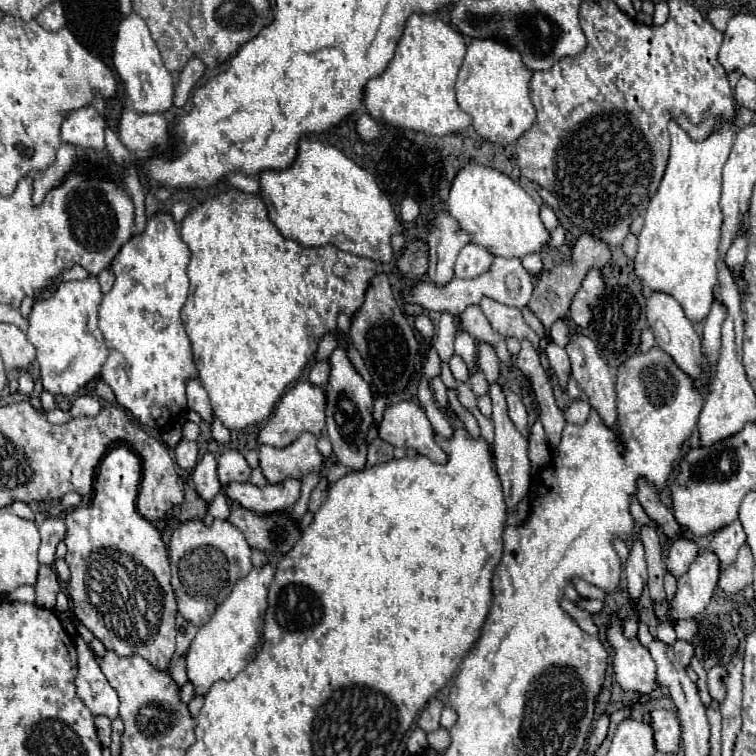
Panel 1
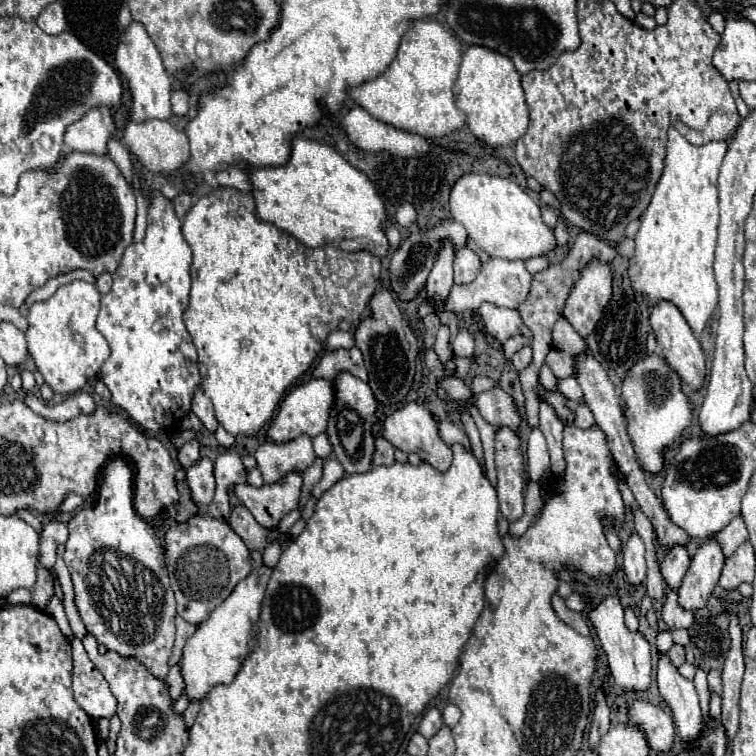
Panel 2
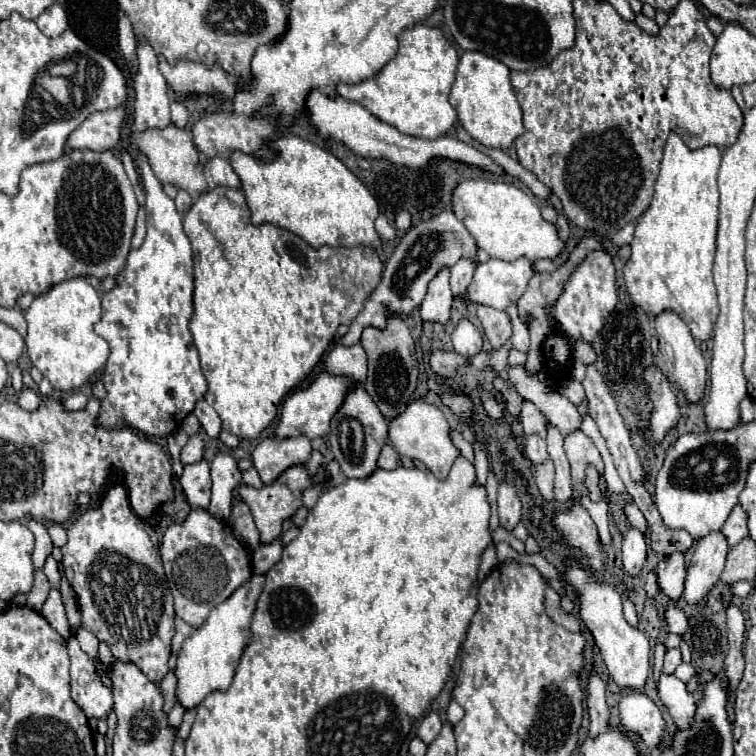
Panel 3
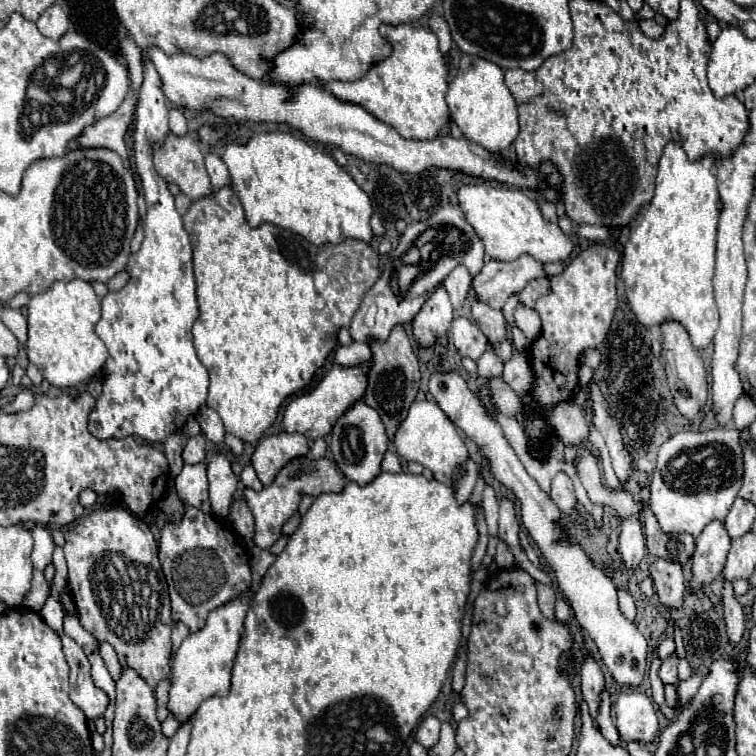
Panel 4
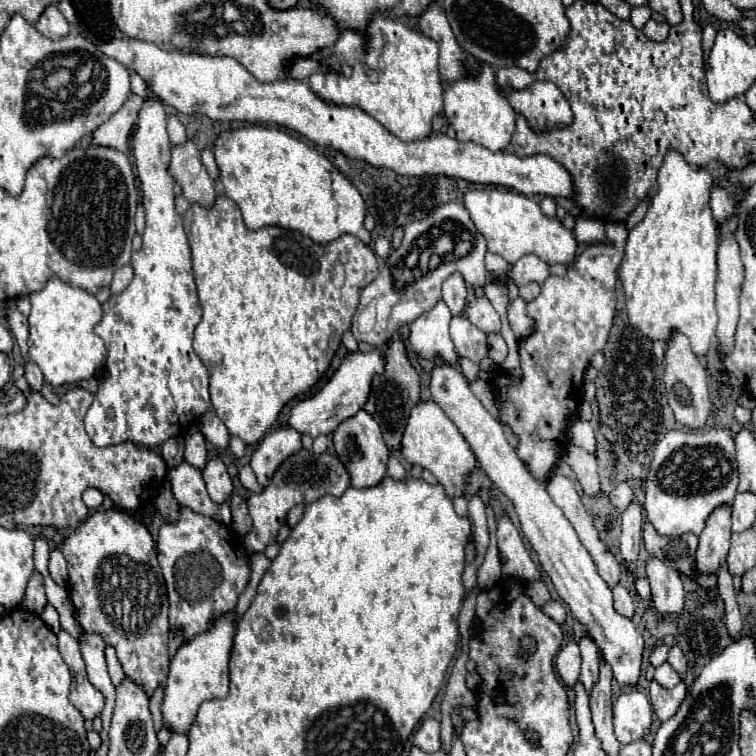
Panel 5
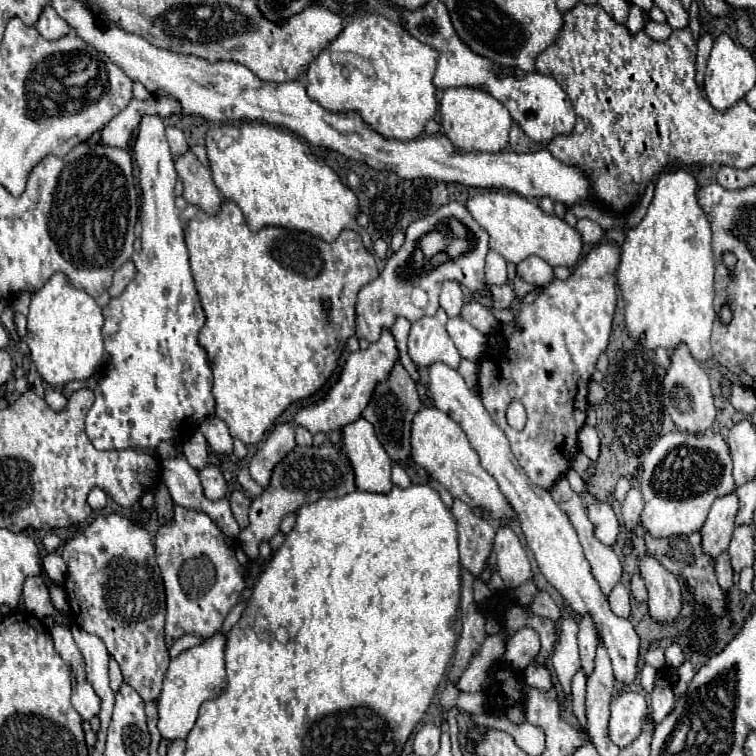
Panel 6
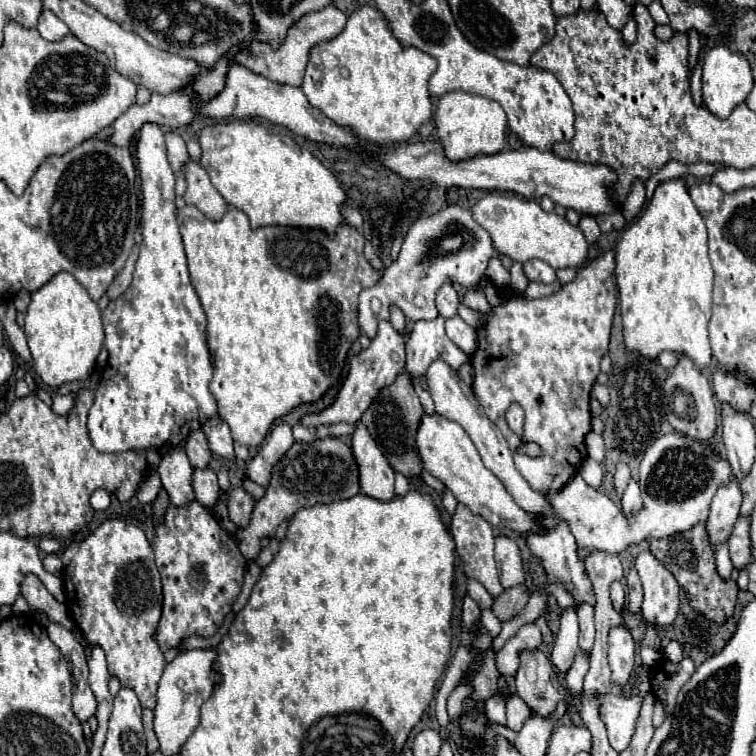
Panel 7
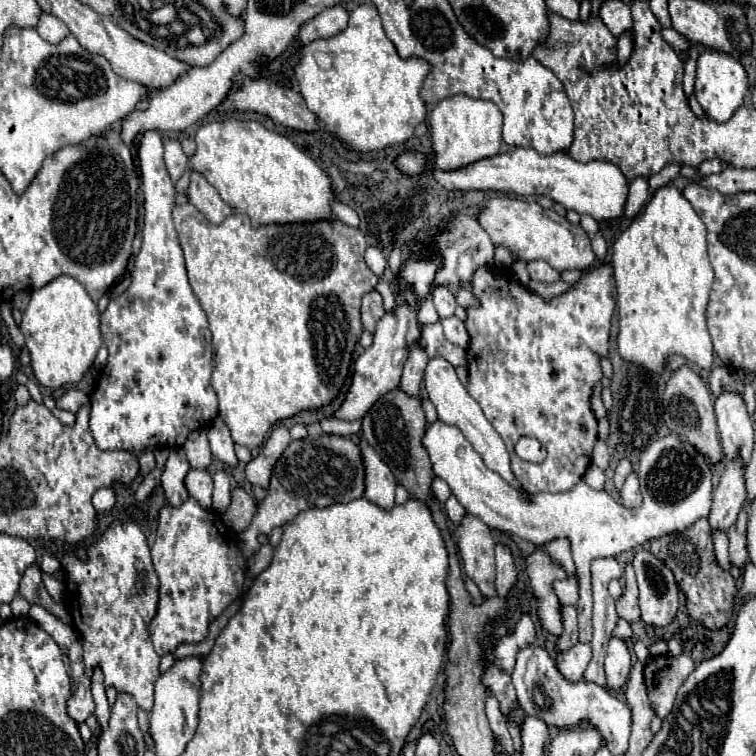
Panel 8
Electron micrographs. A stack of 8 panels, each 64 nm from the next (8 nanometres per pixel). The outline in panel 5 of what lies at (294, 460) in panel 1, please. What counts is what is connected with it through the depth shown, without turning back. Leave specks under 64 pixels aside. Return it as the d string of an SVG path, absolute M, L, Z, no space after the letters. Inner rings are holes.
M282 426L278 430L270 432L260 442L258 450L252 454L252 460L250 460L254 476L258 478L258 484L268 486L274 470L284 462L284 458L288 458L290 454L294 454L300 448L302 448L300 432L294 430L292 426Z

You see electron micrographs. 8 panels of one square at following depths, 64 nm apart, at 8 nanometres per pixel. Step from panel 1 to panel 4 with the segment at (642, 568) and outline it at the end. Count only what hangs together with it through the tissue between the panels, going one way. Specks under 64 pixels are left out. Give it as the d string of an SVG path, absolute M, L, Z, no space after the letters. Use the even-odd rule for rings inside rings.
M628 516L620 524L620 546L618 552L626 564L626 568L636 568L640 560L646 554L646 544L644 544L644 532L642 532L642 522L640 516Z

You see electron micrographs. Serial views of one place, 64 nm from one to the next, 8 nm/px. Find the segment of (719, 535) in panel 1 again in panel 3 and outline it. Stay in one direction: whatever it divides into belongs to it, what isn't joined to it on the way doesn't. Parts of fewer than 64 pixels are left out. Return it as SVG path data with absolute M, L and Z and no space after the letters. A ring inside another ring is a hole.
M736 504L730 512L726 524L722 526L722 534L726 536L728 546L736 546L748 536L748 512L740 504Z

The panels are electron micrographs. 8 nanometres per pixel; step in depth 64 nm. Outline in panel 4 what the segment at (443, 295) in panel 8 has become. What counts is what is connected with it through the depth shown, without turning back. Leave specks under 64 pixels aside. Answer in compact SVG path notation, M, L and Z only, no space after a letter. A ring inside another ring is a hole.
M456 266L450 272L450 276L444 280L444 288L446 288L454 308L462 308L466 294L470 290L470 284L472 284L472 278L470 278L468 270L464 270L464 266Z

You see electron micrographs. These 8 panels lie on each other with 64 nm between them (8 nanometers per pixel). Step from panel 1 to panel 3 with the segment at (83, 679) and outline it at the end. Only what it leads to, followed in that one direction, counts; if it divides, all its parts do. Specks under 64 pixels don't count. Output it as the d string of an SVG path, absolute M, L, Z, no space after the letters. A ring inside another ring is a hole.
M70 636L66 640L68 656L70 656L70 684L72 684L72 700L84 710L88 718L106 718L112 710L112 692L102 686L100 678L96 678L92 660L80 650L78 642Z

